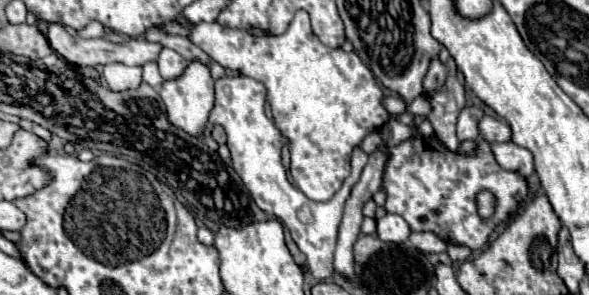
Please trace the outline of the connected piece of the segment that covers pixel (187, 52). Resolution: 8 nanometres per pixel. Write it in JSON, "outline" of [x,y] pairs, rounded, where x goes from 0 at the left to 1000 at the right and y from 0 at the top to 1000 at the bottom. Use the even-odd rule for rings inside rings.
{"outline":[[[261,92],[261,98],[248,105],[248,132],[275,146],[285,166],[295,166],[316,207],[340,207],[346,220],[357,220],[357,193],[340,159],[333,159],[319,125],[306,125],[306,119],[268,119],[268,92]]]}

